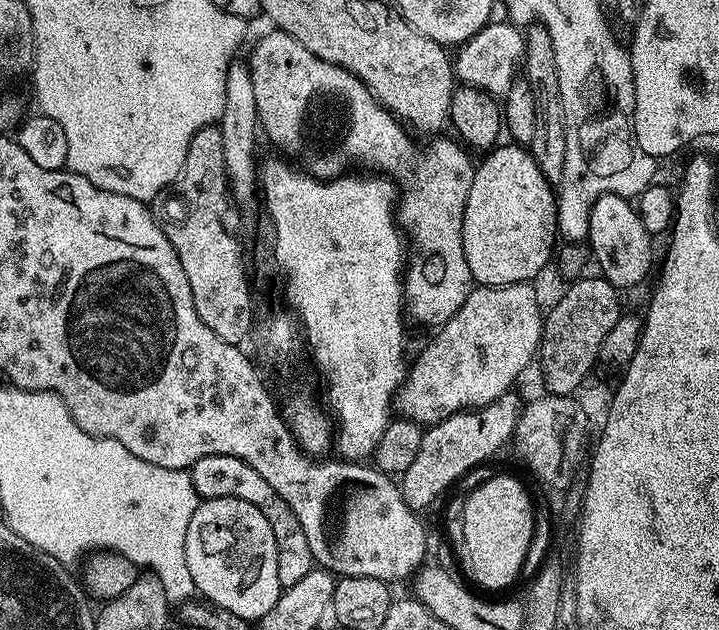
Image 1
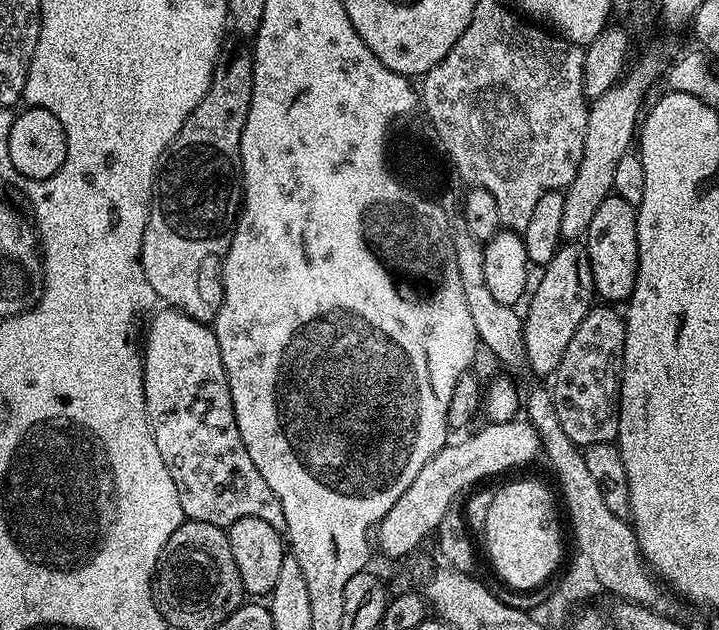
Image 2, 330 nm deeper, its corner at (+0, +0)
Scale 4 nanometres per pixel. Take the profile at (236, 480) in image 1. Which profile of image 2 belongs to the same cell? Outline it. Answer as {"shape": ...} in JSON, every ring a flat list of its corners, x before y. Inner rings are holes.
{"shape":[[165,307,163,311,149,322,148,341,144,348,142,344,144,397,154,443,162,453,166,470,170,470,170,478,174,478,174,486,178,486,178,502,185,517,213,523,225,530,238,522,238,518,262,518,262,522,270,522,276,532,283,533,286,518,282,514,282,502,274,498,274,490,266,486,266,478,258,474,258,466,254,466,242,442,215,331,174,308]]}

